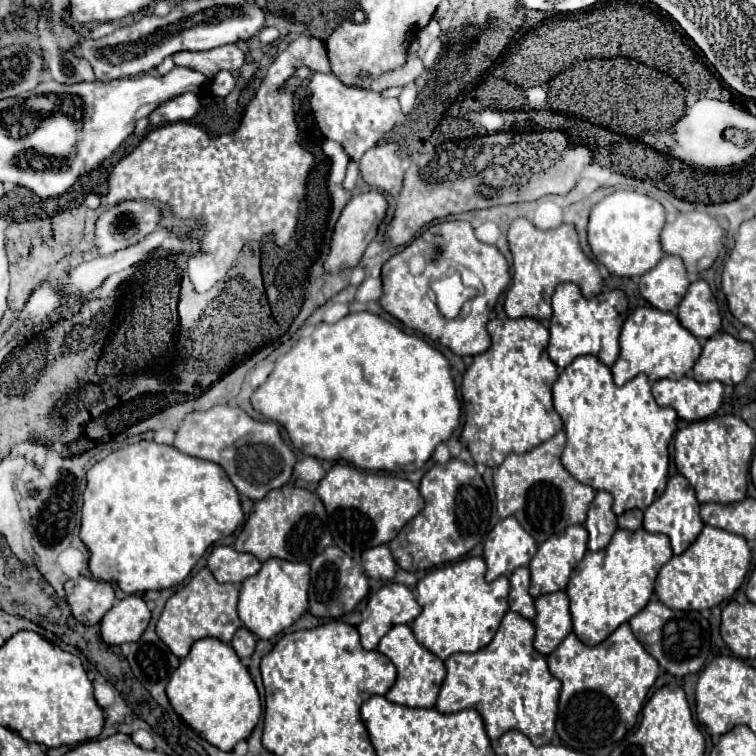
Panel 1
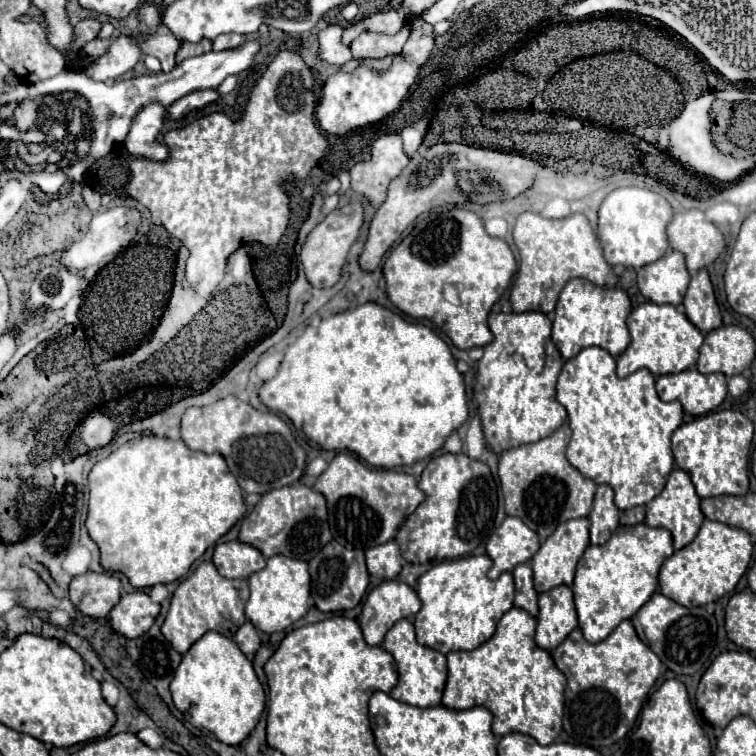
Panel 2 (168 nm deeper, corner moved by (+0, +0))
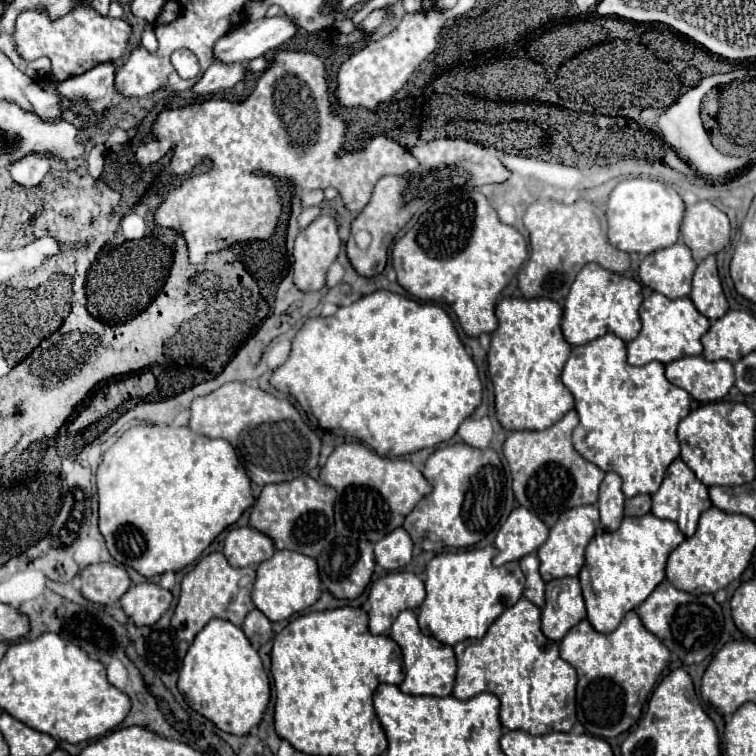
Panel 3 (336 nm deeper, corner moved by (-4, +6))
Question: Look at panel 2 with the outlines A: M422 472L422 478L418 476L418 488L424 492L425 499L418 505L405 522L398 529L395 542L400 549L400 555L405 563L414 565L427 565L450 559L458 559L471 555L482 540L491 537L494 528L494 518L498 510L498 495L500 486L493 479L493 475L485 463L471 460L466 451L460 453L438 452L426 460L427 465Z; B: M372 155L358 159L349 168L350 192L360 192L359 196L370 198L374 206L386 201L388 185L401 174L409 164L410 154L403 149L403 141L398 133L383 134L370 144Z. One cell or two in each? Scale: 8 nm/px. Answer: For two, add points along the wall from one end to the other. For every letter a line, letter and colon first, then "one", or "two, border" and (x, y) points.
A: one
B: one

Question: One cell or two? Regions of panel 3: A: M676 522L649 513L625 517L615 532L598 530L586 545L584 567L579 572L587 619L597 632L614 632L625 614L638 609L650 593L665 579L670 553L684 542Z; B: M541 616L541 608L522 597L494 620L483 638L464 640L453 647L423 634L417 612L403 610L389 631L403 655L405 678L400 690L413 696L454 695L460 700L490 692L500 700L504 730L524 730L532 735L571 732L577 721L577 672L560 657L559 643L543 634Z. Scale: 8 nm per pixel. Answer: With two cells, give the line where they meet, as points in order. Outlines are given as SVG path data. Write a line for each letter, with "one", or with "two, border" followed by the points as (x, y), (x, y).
A: one
B: two, border (453, 647), (456, 671), (452, 694)

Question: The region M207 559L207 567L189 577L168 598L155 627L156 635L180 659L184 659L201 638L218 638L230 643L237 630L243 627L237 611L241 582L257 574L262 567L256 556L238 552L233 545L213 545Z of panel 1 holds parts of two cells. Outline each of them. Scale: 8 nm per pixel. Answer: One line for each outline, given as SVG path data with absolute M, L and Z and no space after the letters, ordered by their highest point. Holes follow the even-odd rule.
M213 545L207 567L218 582L241 585L249 576L257 574L262 567L256 556L238 552L233 545Z
M208 567L198 570L168 598L155 627L156 635L180 659L184 659L191 646L201 638L218 638L230 643L237 630L243 627L237 611L239 587L218 582Z

